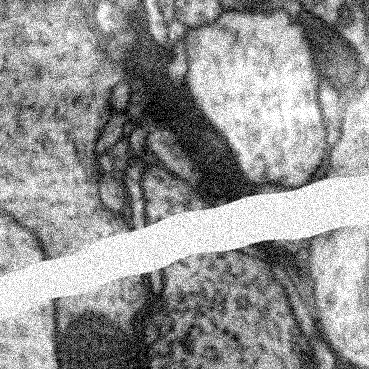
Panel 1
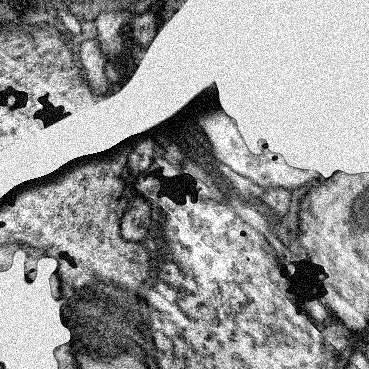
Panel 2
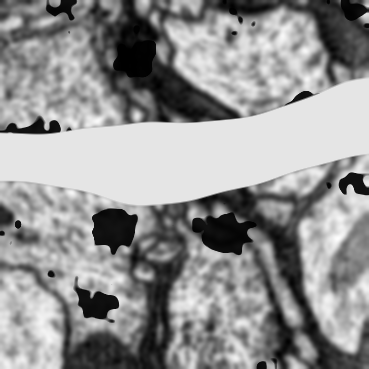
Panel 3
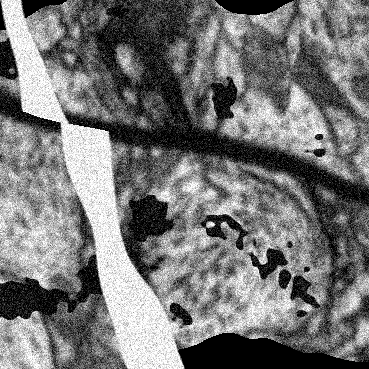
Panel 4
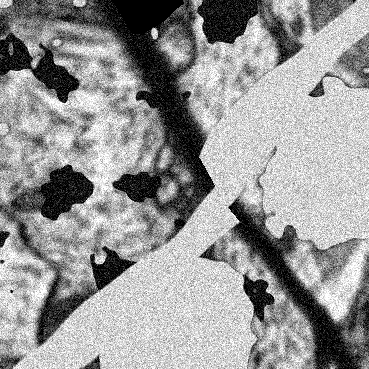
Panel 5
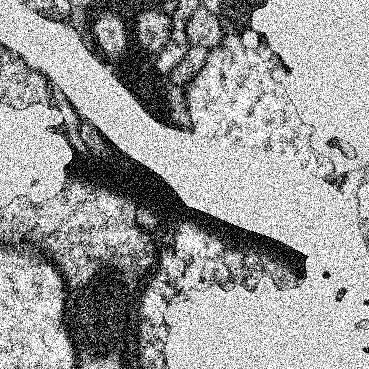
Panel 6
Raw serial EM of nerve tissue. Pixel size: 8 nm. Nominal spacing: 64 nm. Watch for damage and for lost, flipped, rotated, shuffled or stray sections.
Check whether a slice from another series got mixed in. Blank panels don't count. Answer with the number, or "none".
none

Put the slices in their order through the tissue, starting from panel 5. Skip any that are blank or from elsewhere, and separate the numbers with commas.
5, 3, 1, 2, 6, 4

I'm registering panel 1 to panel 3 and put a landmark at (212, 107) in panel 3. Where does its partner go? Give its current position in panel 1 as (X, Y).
(223, 155)

